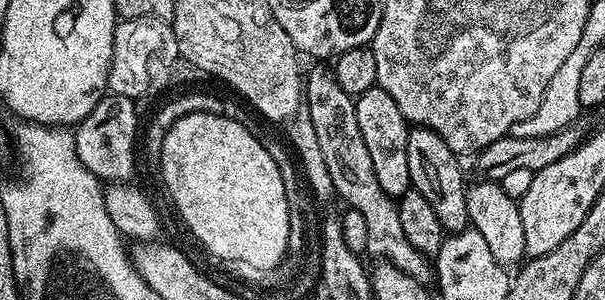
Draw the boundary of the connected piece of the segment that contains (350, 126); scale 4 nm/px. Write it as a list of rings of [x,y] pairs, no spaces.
[[[318,66],[305,73],[304,76],[304,108],[308,113],[308,118],[316,130],[316,140],[320,142],[320,150],[324,154],[324,166],[328,166],[328,178],[332,178],[332,186],[337,199],[343,200],[343,205],[352,210],[360,210],[364,217],[364,223],[368,226],[368,246],[366,252],[381,258],[387,264],[396,265],[406,276],[411,276],[413,280],[426,282],[431,279],[432,268],[427,257],[413,249],[408,243],[408,238],[404,238],[404,229],[400,226],[400,214],[395,197],[384,194],[384,189],[380,187],[380,181],[376,179],[376,170],[372,166],[372,157],[368,155],[368,146],[364,146],[364,137],[360,134],[360,126],[356,122],[355,97],[344,94],[344,89],[340,87],[340,82],[336,82],[333,71],[326,66]]]

